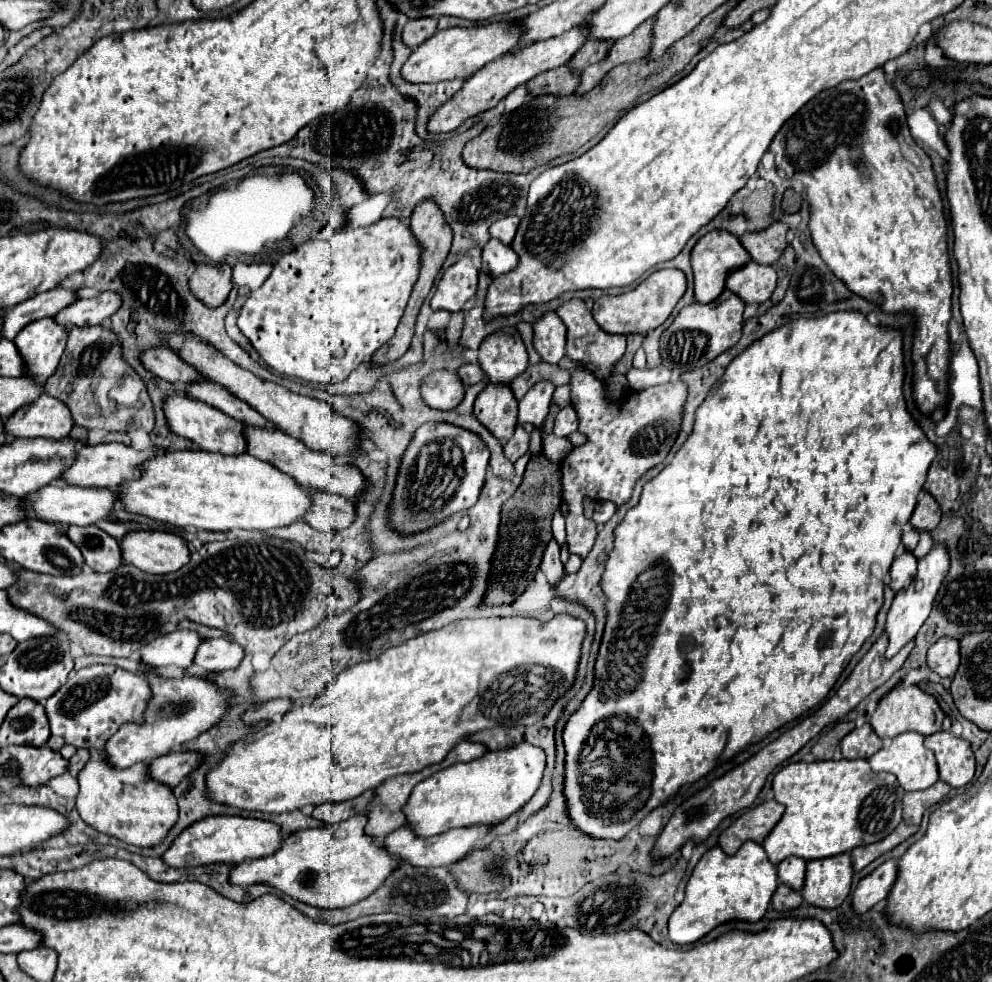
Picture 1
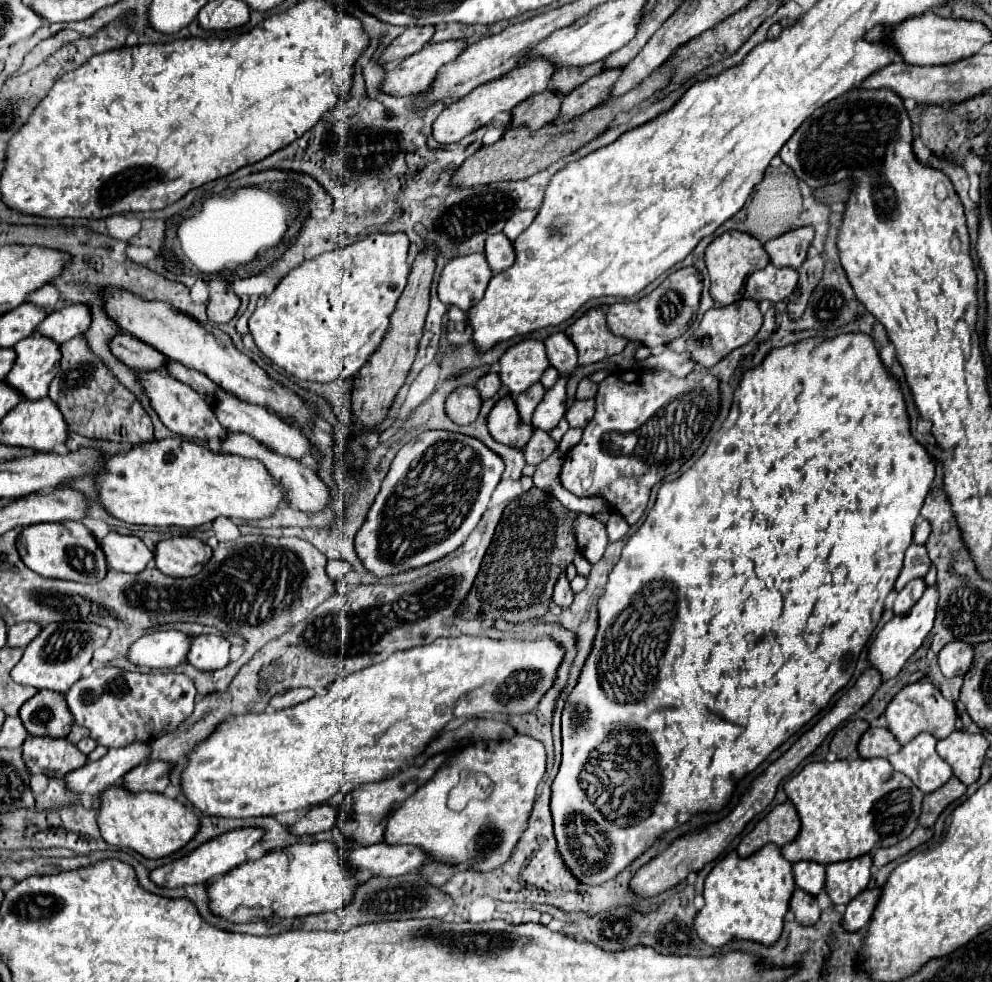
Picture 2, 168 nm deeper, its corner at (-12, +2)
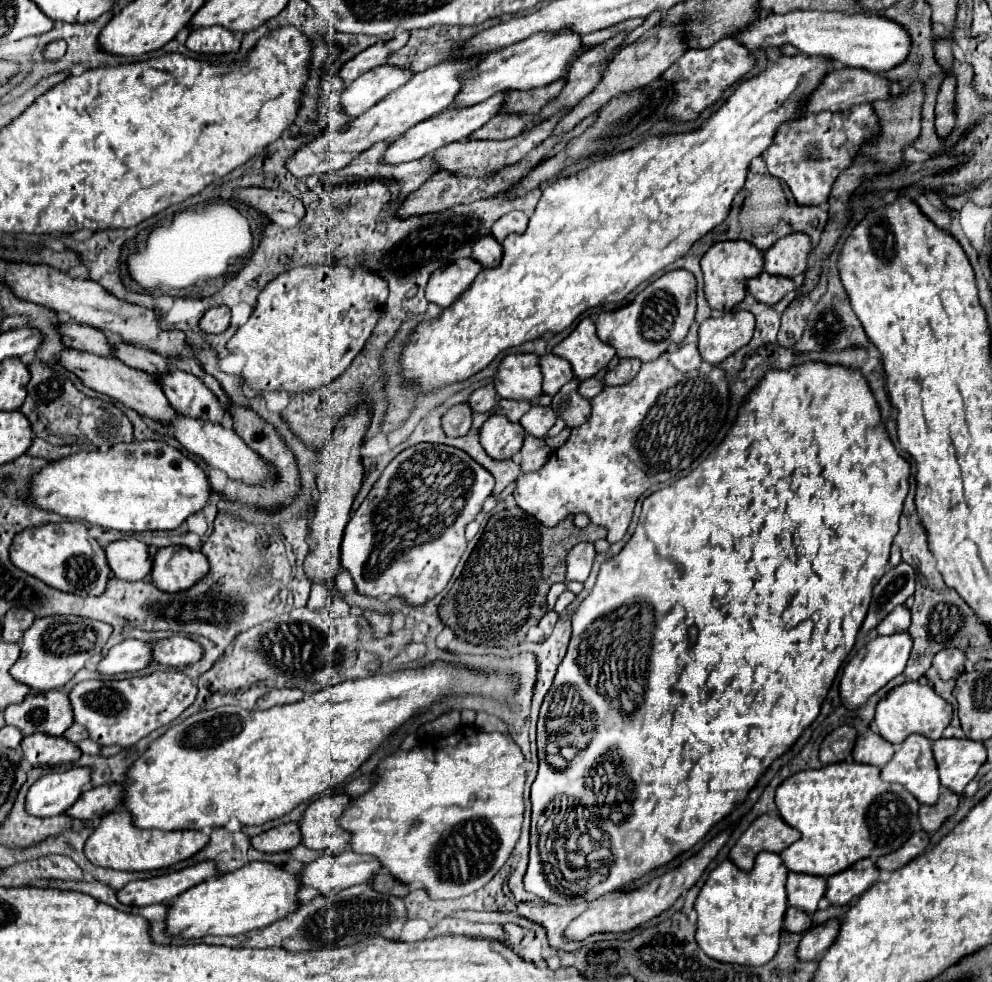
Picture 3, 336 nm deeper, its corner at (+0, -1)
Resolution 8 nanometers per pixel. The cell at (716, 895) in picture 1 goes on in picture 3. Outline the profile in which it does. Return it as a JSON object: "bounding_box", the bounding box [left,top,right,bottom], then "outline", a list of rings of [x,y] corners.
{"bounding_box":[696,852,788,966],"outline":[[[760,852],[750,872],[740,870],[730,860],[720,862],[708,874],[708,880],[696,898],[698,946],[720,962],[762,966],[772,960],[778,950],[782,920],[788,908],[786,874],[788,868],[782,864],[780,856],[772,852]]]}

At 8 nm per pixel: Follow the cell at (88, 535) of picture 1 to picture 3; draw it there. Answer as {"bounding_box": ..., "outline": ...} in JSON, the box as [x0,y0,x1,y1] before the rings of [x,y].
{"bounding_box":[106,538,152,580],"outline":[[[124,538],[110,542],[106,548],[106,560],[110,570],[120,580],[142,580],[152,570],[150,548],[136,538]]]}

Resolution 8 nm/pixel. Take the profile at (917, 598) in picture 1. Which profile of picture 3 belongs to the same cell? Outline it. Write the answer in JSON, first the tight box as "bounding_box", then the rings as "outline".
{"bounding_box":[840,630,912,710],"outline":[[[908,630],[892,634],[892,636],[876,636],[874,640],[870,640],[844,666],[844,674],[840,680],[842,704],[850,710],[862,706],[874,692],[878,692],[886,682],[890,682],[894,676],[898,676],[904,670],[910,650],[912,650],[912,636],[908,636]]]}

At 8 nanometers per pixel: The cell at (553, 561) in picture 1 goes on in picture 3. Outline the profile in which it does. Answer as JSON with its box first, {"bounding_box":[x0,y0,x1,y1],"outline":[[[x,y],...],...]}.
{"bounding_box":[540,610,558,636],"outline":[[[550,610],[550,612],[546,612],[546,614],[542,616],[542,620],[540,620],[540,628],[542,628],[544,636],[548,636],[548,634],[552,632],[552,628],[554,628],[556,620],[558,620],[558,614],[556,614],[556,610]]]}

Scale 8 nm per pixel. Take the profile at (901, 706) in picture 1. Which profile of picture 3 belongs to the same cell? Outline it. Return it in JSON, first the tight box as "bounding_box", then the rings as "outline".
{"bounding_box":[874,682,952,744],"outline":[[[904,682],[896,686],[886,698],[882,698],[876,706],[876,716],[874,722],[878,726],[880,736],[892,744],[900,744],[906,740],[910,734],[922,734],[930,740],[942,738],[942,730],[950,724],[952,720],[952,706],[942,700],[932,686],[920,686],[918,682]]]}

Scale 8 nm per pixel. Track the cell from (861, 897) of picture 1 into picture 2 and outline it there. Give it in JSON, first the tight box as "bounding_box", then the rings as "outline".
{"bounding_box":[842,889,880,933],"outline":[[[866,889],[846,905],[842,927],[848,933],[860,933],[868,925],[872,911],[876,907],[876,901],[878,901],[878,893],[880,889]]]}

